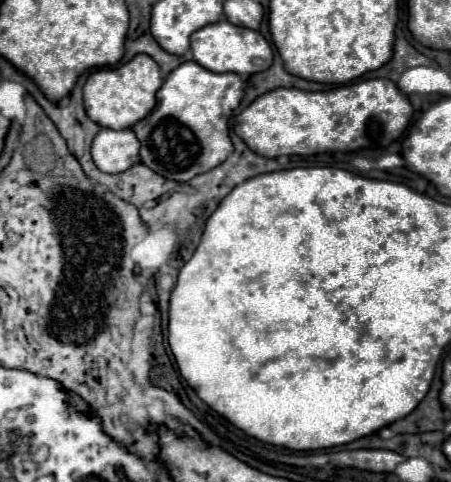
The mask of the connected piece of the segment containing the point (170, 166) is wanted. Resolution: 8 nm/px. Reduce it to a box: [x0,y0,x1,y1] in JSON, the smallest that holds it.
[133,61,243,181]

